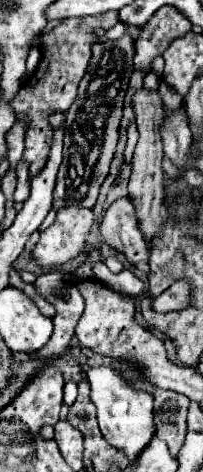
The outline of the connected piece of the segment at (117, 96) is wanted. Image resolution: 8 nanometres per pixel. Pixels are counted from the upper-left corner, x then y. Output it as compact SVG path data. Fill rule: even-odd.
M123 35L115 41L105 41L105 43L97 43L93 45L93 57L87 69L87 75L83 77L81 85L79 85L79 95L75 99L75 103L71 105L71 109L67 111L67 121L65 121L65 141L63 141L63 163L59 167L57 173L57 185L53 191L53 211L49 213L49 219L45 219L45 223L41 225L41 231L51 225L51 217L55 211L59 211L61 207L87 207L91 209L95 205L95 199L99 195L99 187L103 183L103 179L109 173L109 163L113 159L113 151L117 145L117 127L121 121L121 111L123 111L123 97L129 85L129 79L133 75L133 55L135 55L135 47L133 47L133 37L131 35Z

